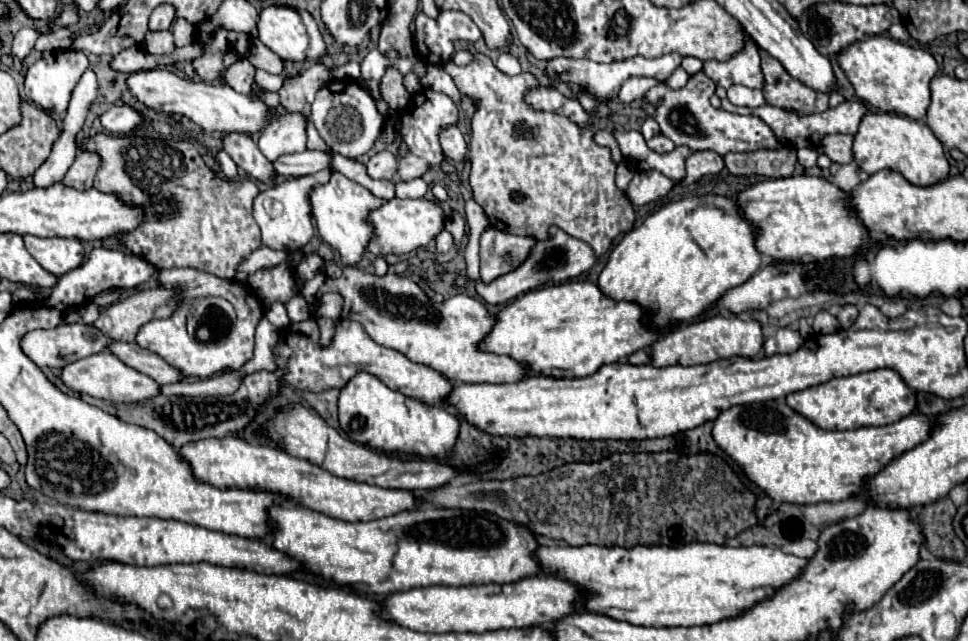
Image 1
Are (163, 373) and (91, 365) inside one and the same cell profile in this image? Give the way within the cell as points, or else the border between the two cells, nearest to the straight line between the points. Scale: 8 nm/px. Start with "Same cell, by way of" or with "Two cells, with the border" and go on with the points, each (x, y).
Two cells, with the border (107, 349), (126, 366), (130, 366), (130, 368), (146, 374), (146, 376), (150, 376), (159, 385)

